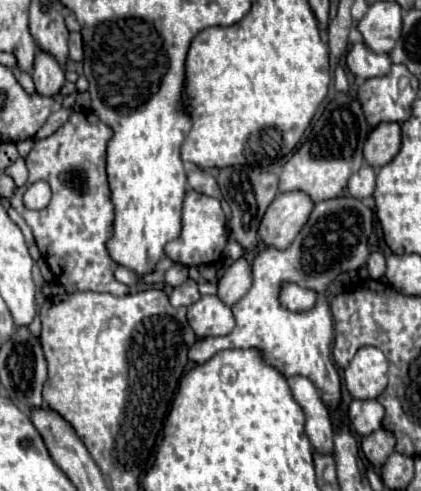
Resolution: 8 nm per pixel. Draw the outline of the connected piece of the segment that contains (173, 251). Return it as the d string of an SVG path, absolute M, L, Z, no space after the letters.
M188 191L184 199L184 209L182 209L182 231L180 235L170 241L164 247L164 253L174 261L184 267L194 267L194 265L212 265L222 257L224 245L228 241L226 233L226 219L220 207L220 201L196 191Z

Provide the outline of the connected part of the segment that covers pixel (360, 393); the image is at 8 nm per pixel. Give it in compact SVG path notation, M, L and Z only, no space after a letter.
M362 347L344 371L346 389L354 399L376 399L388 383L388 361L376 347Z

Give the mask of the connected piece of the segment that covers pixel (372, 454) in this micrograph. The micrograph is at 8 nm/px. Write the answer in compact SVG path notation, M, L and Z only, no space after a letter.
M380 427L378 431L366 435L362 439L362 451L366 455L366 459L374 465L374 467L382 467L384 461L390 457L390 453L394 451L394 445L396 445L396 439L394 435Z

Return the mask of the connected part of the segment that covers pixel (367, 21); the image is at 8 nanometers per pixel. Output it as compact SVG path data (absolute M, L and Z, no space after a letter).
M374 3L358 23L364 43L378 53L390 53L402 33L402 7L398 3Z

